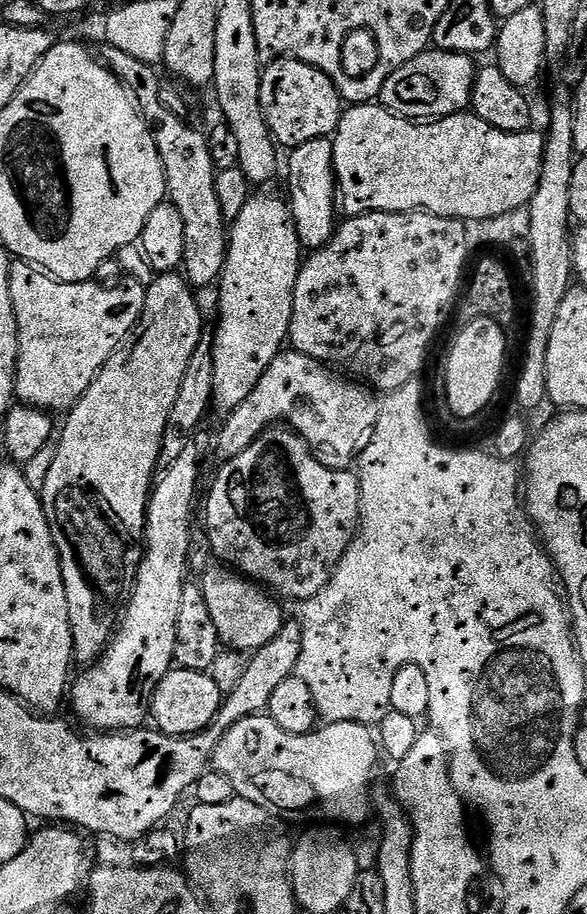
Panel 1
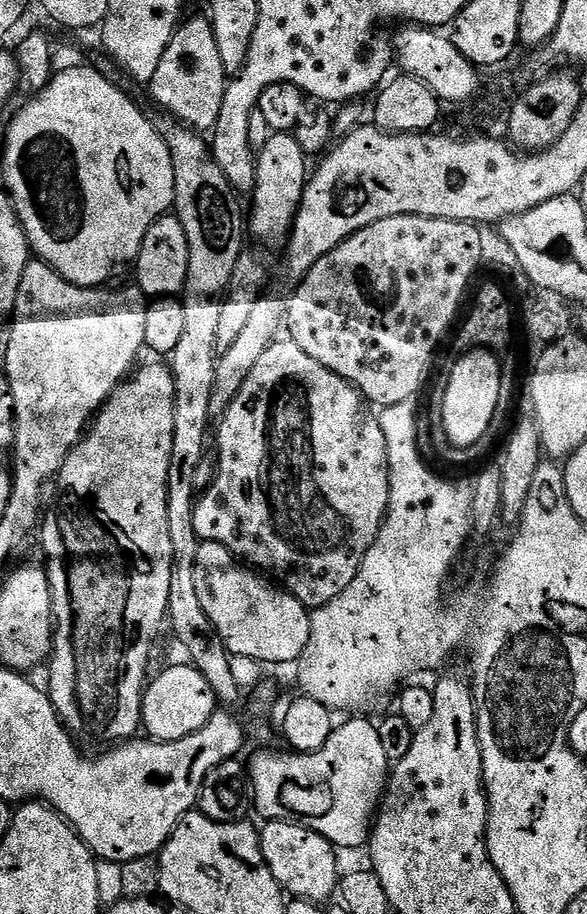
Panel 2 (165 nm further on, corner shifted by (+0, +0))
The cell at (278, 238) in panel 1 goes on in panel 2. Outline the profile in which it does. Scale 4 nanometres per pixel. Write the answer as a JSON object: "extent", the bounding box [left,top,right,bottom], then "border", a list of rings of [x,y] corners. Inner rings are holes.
{"extent":[246,133,310,245],"border":[[[275,133],[262,146],[256,158],[256,186],[250,193],[252,199],[252,216],[247,217],[246,224],[250,229],[250,236],[261,240],[264,244],[283,245],[287,241],[296,212],[302,202],[304,188],[310,179],[309,161],[302,146],[298,146],[295,135]]]}

